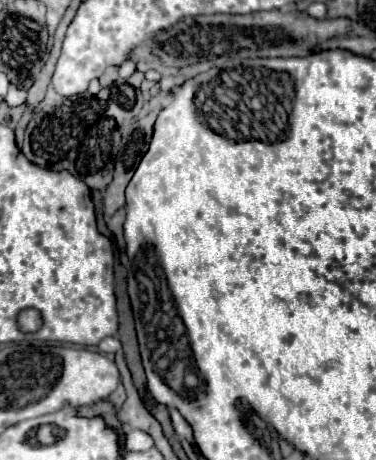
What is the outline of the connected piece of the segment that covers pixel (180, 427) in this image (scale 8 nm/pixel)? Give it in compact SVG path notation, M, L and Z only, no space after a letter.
M171 409L171 421L173 421L173 429L175 429L175 433L177 433L177 437L183 441L193 441L193 431L191 431L191 427L189 427L189 423L181 417L181 413L177 411L177 409Z

